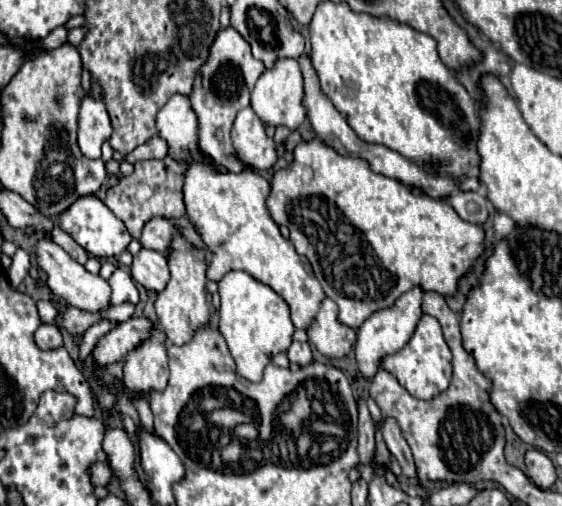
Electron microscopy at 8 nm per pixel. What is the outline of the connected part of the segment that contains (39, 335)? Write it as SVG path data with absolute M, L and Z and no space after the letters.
M40 325L36 331L36 345L40 349L55 349L63 346L60 329L53 325Z

